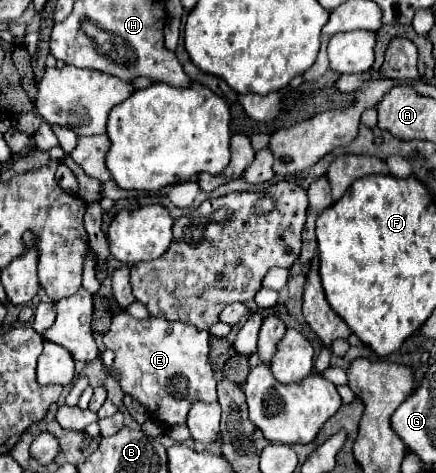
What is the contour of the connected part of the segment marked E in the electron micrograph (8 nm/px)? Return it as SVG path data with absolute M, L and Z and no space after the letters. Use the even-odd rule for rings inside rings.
M119 313L113 317L111 329L105 333L103 343L107 349L115 353L115 365L113 371L119 375L119 385L121 387L157 387L155 391L155 417L173 427L173 425L183 425L187 421L187 413L197 401L205 403L215 403L217 401L217 391L215 391L215 377L213 369L209 363L209 331L199 331L187 323L181 321L169 321L165 317L149 317L149 319L133 319L127 313ZM175 387L185 387L181 391L183 395L177 395Z

